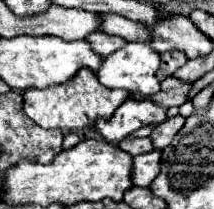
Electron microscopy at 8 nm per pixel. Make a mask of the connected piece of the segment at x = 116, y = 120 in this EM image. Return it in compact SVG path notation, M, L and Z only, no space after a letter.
M127 99L117 113L109 121L97 121L95 131L105 139L105 141L121 141L133 131L147 127L147 125L161 125L167 119L167 109L153 103L153 101L135 101Z

